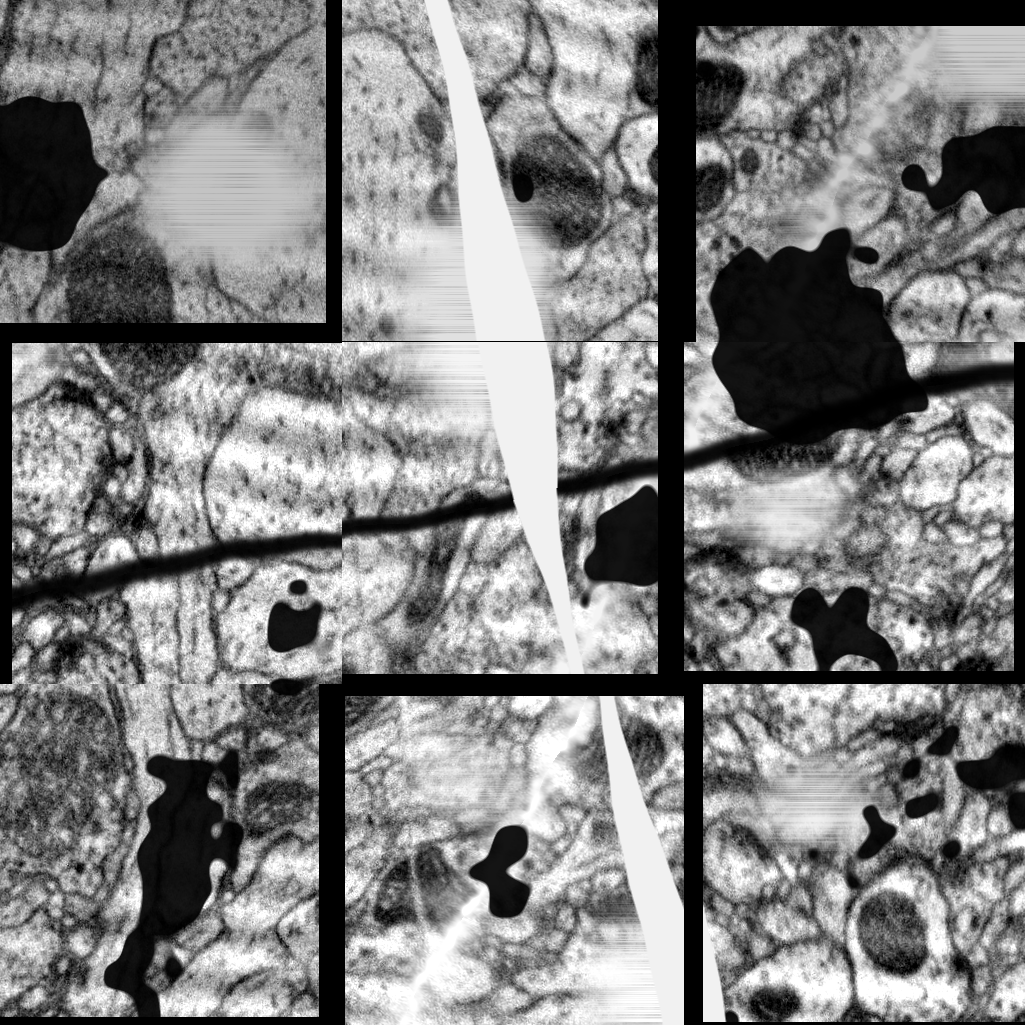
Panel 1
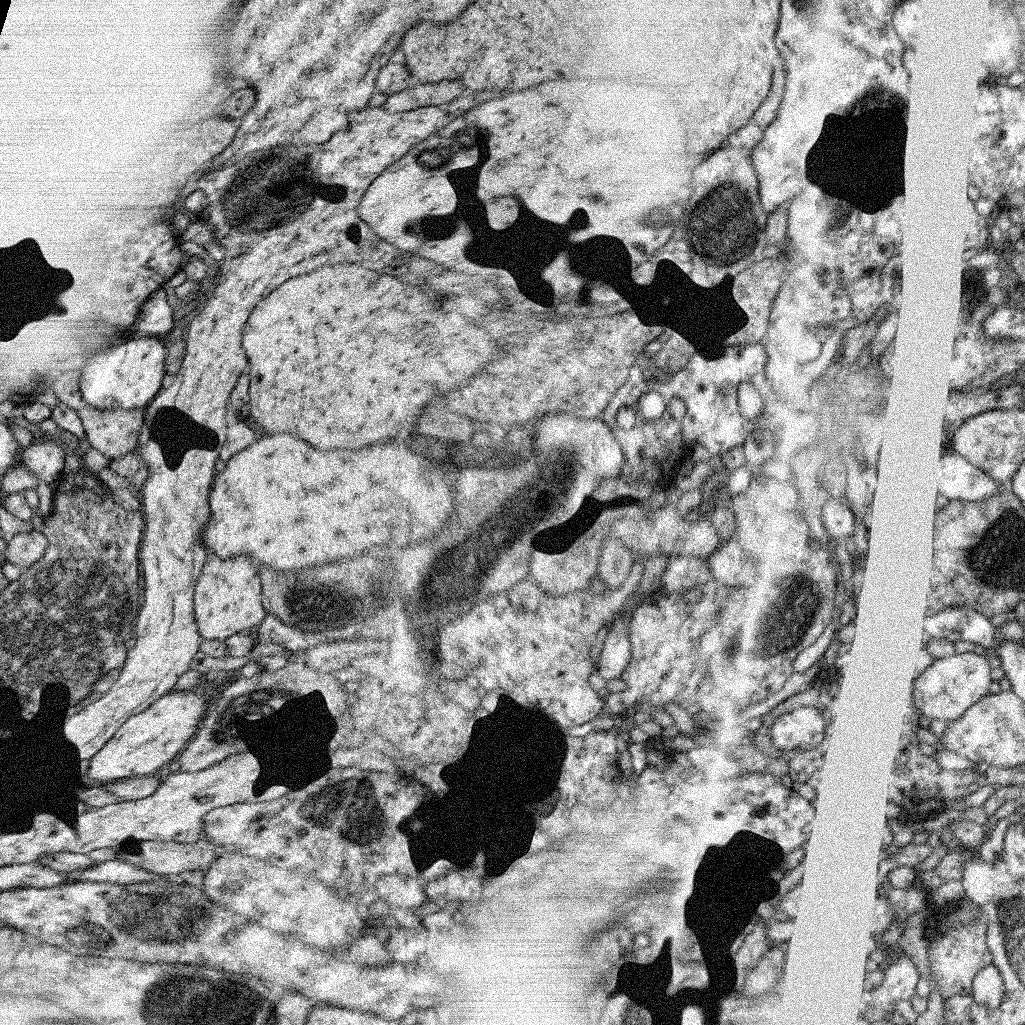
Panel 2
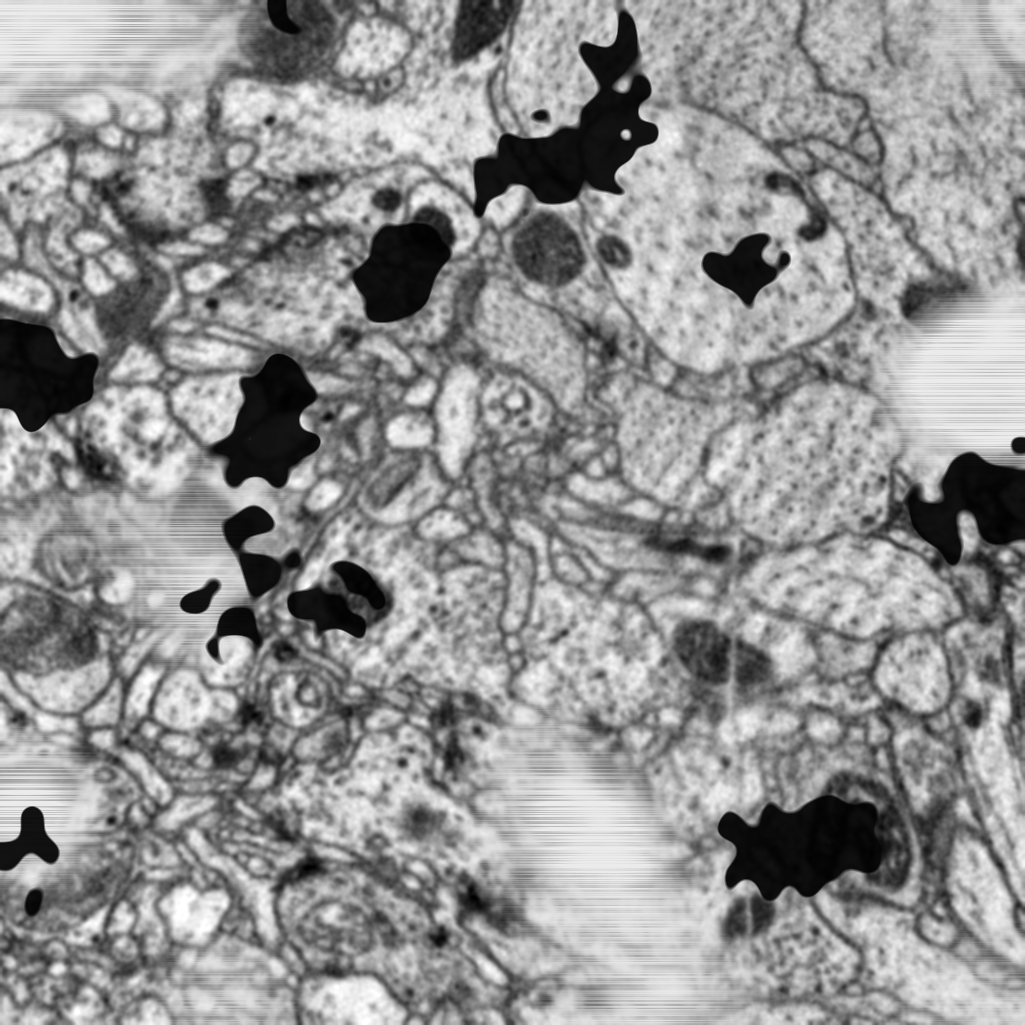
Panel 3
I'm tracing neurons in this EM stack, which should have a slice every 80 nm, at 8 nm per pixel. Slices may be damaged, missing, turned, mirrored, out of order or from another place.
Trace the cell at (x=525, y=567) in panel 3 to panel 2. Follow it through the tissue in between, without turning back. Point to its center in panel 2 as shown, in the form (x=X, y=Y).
(x=617, y=652)

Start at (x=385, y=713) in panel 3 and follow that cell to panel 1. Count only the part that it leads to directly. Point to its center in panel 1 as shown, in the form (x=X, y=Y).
(x=782, y=580)

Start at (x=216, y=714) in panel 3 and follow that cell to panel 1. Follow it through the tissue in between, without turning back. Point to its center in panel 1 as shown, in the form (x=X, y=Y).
(x=1007, y=489)

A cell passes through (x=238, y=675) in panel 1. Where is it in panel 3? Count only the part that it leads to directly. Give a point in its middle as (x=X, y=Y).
(x=913, y=669)

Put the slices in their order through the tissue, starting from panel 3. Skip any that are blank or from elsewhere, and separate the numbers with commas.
3, 2, 1

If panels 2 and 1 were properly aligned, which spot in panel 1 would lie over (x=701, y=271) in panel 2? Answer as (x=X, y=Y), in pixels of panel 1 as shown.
(x=558, y=259)

